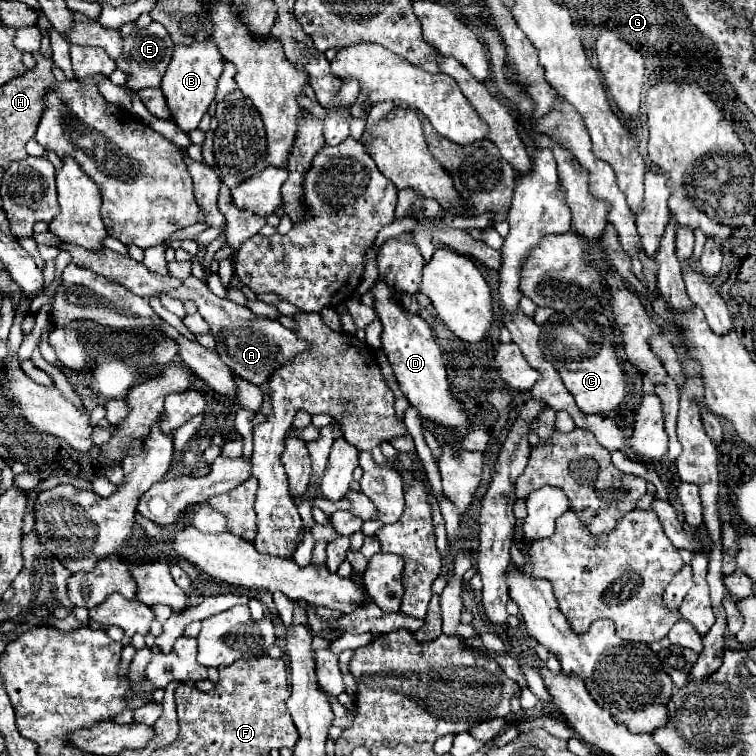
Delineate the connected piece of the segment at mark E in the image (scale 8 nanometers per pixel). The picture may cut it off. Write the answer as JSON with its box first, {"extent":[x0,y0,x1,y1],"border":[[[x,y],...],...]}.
{"extent":[123,21,173,91],"border":[[[153,21],[145,29],[135,29],[123,39],[123,55],[131,65],[127,87],[133,91],[159,87],[171,61],[171,53],[173,41],[161,23]]]}

